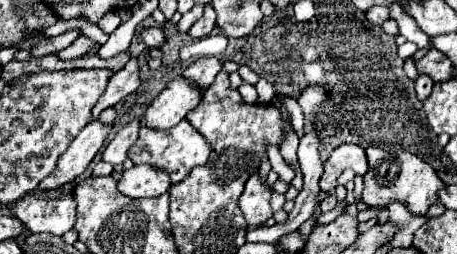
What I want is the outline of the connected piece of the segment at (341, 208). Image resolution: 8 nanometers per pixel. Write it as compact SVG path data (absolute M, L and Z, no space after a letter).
M344 199L344 201L338 203L338 207L334 207L332 211L328 211L328 213L324 213L324 215L320 215L320 217L318 217L318 223L330 223L330 221L334 221L338 215L342 215L342 213L346 211L346 207L348 207L348 201Z

